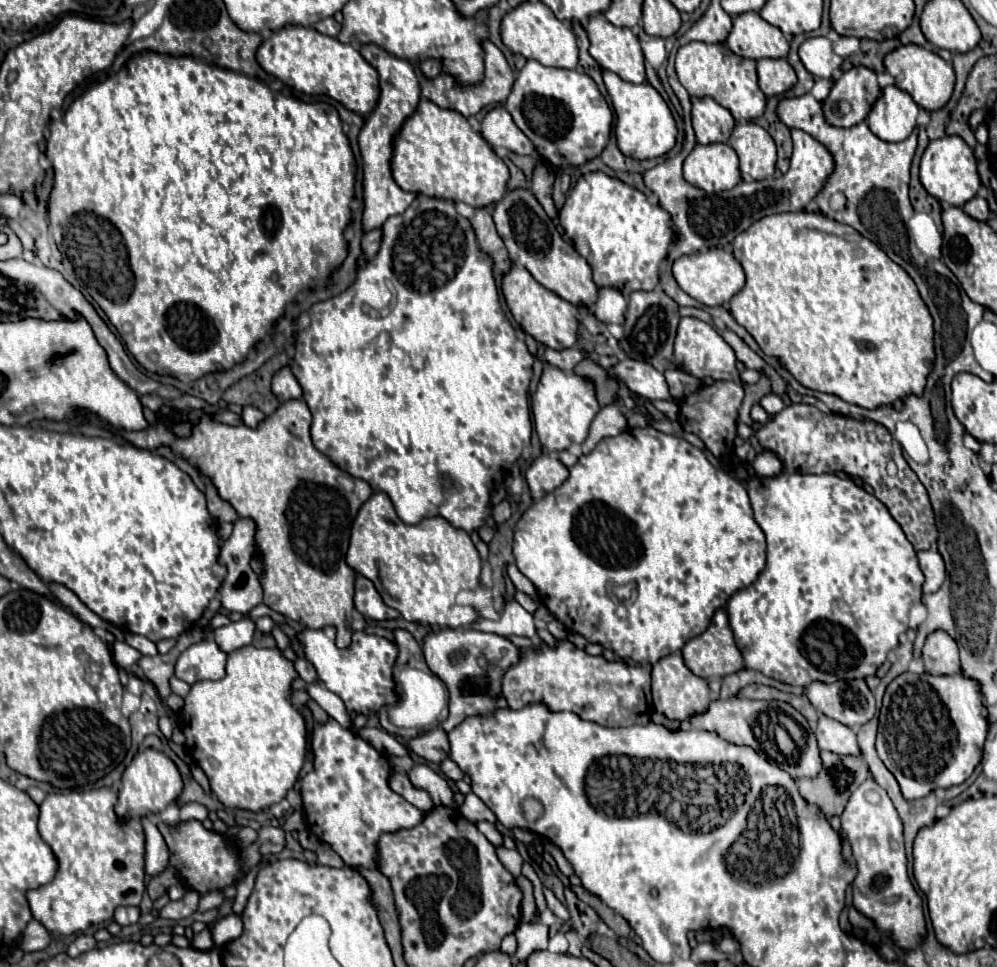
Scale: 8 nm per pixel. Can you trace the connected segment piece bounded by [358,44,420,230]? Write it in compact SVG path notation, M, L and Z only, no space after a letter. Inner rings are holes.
M366 44L360 48L360 54L368 64L372 64L378 70L380 76L380 100L376 110L366 118L366 124L358 136L360 144L360 154L362 154L362 164L364 164L364 230L374 230L380 228L392 214L402 214L416 194L402 190L394 178L392 178L392 152L394 152L394 140L396 134L400 132L402 124L406 118L410 118L420 102L420 88L418 88L418 78L414 74L414 66L406 60L394 58L382 48L374 44Z

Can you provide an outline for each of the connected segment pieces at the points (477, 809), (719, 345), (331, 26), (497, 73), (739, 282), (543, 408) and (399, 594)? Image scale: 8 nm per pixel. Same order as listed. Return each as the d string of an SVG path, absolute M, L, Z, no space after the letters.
M473 792L466 794L464 804L460 806L460 813L473 823L480 822L480 820L488 820L488 822L492 822L492 824L496 822L496 816L490 812L490 808Z
M682 318L678 324L676 340L674 340L674 366L686 374L696 378L712 378L712 380L738 380L736 356L734 350L724 342L724 338L706 322L698 318Z
M326 18L326 20L320 20L318 24L314 24L314 28L316 28L320 34L332 36L332 38L336 38L336 34L340 32L340 24L338 24L334 18Z
M488 40L484 42L484 52L486 52L486 76L482 80L482 84L478 84L476 88L474 86L460 86L456 84L450 76L444 76L440 74L438 78L434 80L426 80L426 78L420 78L420 86L422 86L422 96L434 104L438 104L440 108L446 108L446 110L454 110L454 112L460 112L462 116L474 116L478 114L482 108L490 106L490 104L504 104L512 86L514 86L514 72L512 68L508 66L504 54Z
M708 250L706 254L692 254L692 256L682 256L674 262L672 266L674 278L678 282L678 286L692 296L694 300L706 304L706 306L722 306L726 302L732 300L732 296L736 296L746 282L742 264L734 258L734 254L730 250Z
M548 366L538 382L538 388L532 396L532 414L536 434L546 450L568 450L572 444L582 444L588 436L590 422L600 412L600 406L594 396L594 388L590 382L576 374L564 374L562 370Z
M384 492L372 494L364 504L353 522L350 534L350 546L346 552L346 564L358 572L360 576L372 580L380 592L386 592L394 602L398 602L398 612L408 622L418 622L422 626L440 626L440 628L462 628L470 626L476 620L476 612L472 606L460 606L456 602L456 594L460 590L470 590L478 586L480 578L480 556L474 548L470 536L462 530L450 528L442 518L424 518L420 524L404 524Z

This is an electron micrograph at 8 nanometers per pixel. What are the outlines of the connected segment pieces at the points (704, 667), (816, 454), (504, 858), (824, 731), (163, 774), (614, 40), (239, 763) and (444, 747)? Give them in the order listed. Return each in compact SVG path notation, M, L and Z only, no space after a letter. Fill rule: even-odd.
M720 608L714 614L710 628L686 642L682 656L686 666L700 678L722 678L744 668L744 660L736 648L726 610Z
M792 404L776 414L772 422L764 424L756 432L756 438L764 450L770 450L780 458L786 472L844 472L848 476L862 478L874 488L874 496L890 510L892 518L902 526L908 542L914 546L916 552L928 550L936 542L938 530L928 492L904 460L900 444L890 436L884 426L874 422L860 422L838 414L824 414L808 404ZM888 462L894 462L898 466L896 476L886 474Z
M502 846L502 848L496 850L496 854L498 854L500 862L502 862L514 876L520 876L520 870L522 870L524 860L522 856L518 854L517 850L506 850L506 848Z
M820 714L816 738L822 750L830 750L840 756L860 756L856 734L850 728L846 728L844 724L830 720L828 716Z
M144 748L138 752L132 762L126 766L122 774L122 788L118 794L118 804L116 804L116 814L126 818L140 818L148 812L160 812L164 810L170 802L174 802L182 792L182 776L176 768L176 764L160 750L154 748Z
M590 16L590 24L588 24L586 32L588 30L590 30L590 54L604 70L618 74L622 80L632 82L632 84L646 82L644 56L640 50L640 42L632 34L630 28L618 28L614 24L610 24L608 20L604 20L604 16Z
M246 646L228 654L226 676L218 682L196 682L184 698L180 728L186 736L186 746L198 766L206 772L212 792L230 808L246 808L258 812L280 802L298 780L306 754L306 722L292 706L292 682L298 678L294 662L282 656L280 648Z
M434 728L430 732L424 732L422 736L414 738L408 742L410 748L426 758L428 762L442 762L450 756L450 742L448 742L448 734L444 728Z

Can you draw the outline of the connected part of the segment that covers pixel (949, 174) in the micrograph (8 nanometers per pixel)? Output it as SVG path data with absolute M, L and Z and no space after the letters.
M944 136L932 140L920 160L920 182L930 196L940 202L948 202L950 206L964 206L970 198L976 196L980 188L980 176L976 170L976 160L972 148L960 136Z

